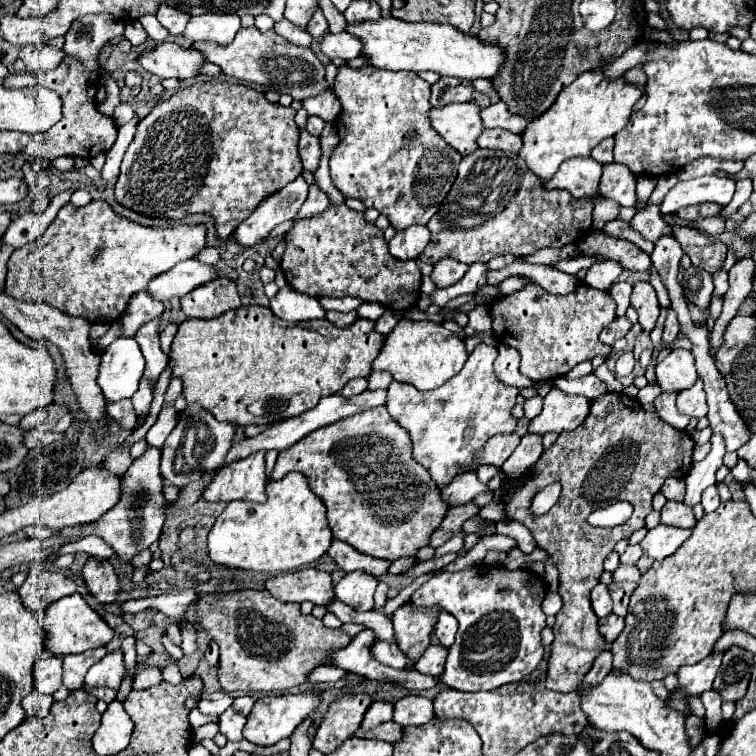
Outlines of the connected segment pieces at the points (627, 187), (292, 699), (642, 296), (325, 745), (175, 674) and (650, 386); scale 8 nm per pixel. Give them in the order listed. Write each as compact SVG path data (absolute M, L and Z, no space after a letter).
M619 163L605 165L603 175L601 175L599 195L605 199L617 201L623 207L635 207L637 203L635 175L627 167L621 167Z
M313 691L299 693L299 695L279 695L279 697L271 695L271 697L257 699L251 715L247 717L243 737L257 747L271 747L277 741L289 737L295 731L295 727L301 723L301 719L305 719L317 707L317 703L319 703L319 695L315 695Z
M639 281L633 285L631 305L639 313L639 323L641 323L643 331L651 333L655 329L655 323L659 317L659 301L657 301L657 295L655 295L655 289L651 287L651 283Z
M367 693L343 695L335 699L329 705L319 725L319 731L313 739L313 747L323 755L329 755L331 751L335 751L345 739L353 735L353 731L359 729L363 715L371 703L373 703L373 697Z
M175 663L165 665L161 671L163 679L165 679L167 683L179 683L179 681L183 681L183 677L181 677L181 673L179 673L179 669L177 669L177 665L175 665Z
M647 383L647 385L639 391L637 399L639 399L641 403L653 403L653 399L655 399L659 393L661 393L661 389L657 387L657 383Z

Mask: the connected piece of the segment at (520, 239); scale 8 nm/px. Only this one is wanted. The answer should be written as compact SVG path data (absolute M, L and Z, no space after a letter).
M477 149L469 155L465 155L459 163L459 175L441 203L437 215L429 221L431 231L431 243L425 247L421 261L423 263L437 263L443 257L451 257L457 261L463 261L467 265L471 263L487 263L497 255L529 255L537 249L545 247L565 247L569 243L575 243L583 235L591 231L591 211L593 205L589 199L575 199L569 195L569 191L543 191L541 179L531 173L525 159L517 155L505 155L505 151L489 151L489 149Z

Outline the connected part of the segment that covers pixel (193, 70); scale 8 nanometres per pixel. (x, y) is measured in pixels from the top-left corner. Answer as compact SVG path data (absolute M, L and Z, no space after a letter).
M157 43L153 51L141 53L137 57L139 65L163 79L175 77L175 79L191 79L199 75L201 65L205 63L205 57L199 51L193 49L181 49L177 43Z

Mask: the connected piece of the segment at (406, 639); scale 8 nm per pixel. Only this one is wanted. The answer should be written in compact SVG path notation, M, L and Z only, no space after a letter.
M403 605L399 607L391 619L395 619L395 641L397 647L411 659L411 667L417 663L421 653L429 647L431 631L437 623L439 611L433 615L425 615L417 611L417 607Z

